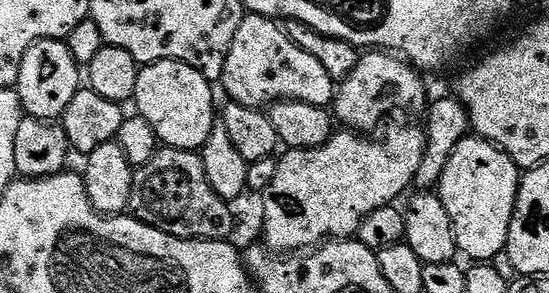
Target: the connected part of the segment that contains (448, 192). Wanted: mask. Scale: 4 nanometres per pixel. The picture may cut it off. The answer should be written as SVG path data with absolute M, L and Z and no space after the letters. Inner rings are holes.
M466 136L451 152L451 160L443 168L439 197L443 208L447 208L447 216L451 216L457 249L470 258L470 263L492 263L492 258L508 247L522 177L513 157L485 138Z

